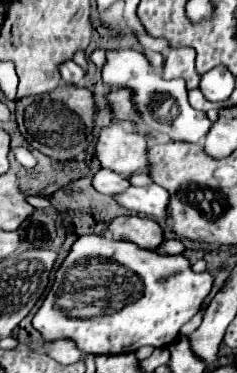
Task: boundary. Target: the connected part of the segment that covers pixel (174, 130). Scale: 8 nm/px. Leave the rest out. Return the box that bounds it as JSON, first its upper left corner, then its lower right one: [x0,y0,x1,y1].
[101,49,211,143]

